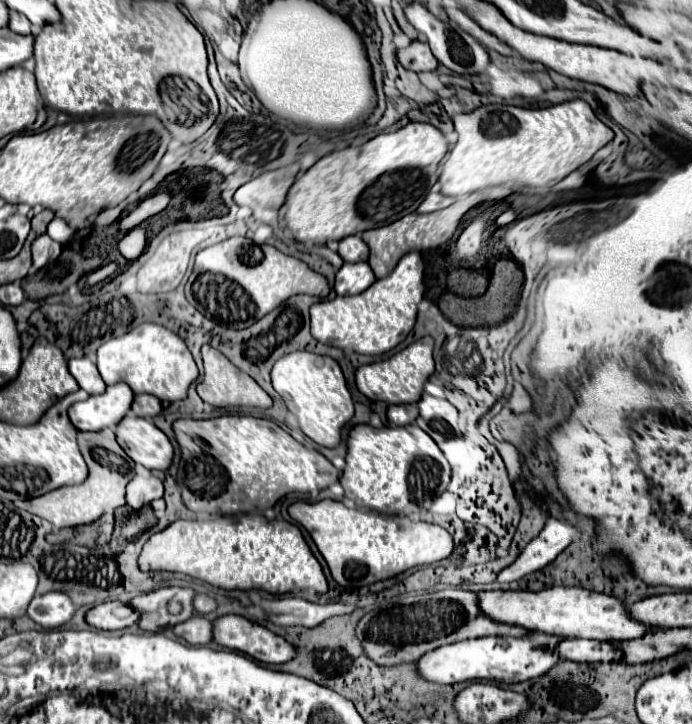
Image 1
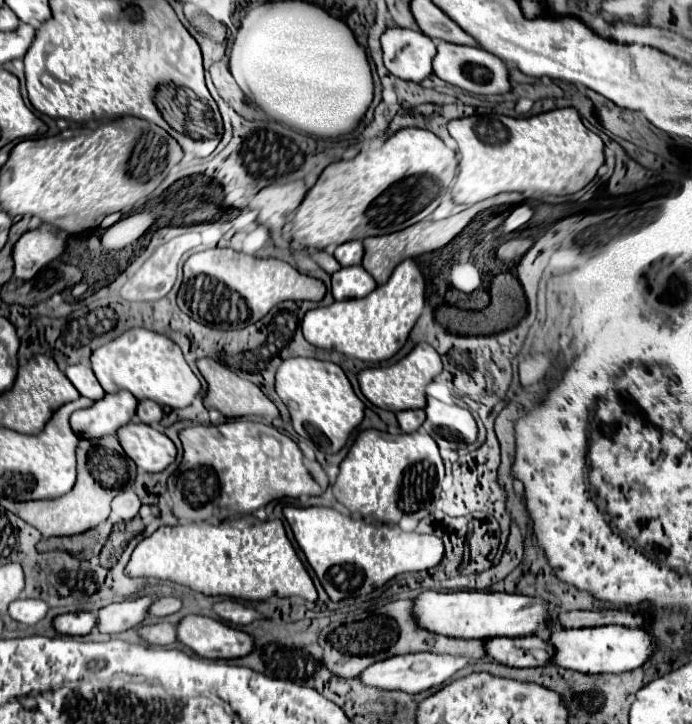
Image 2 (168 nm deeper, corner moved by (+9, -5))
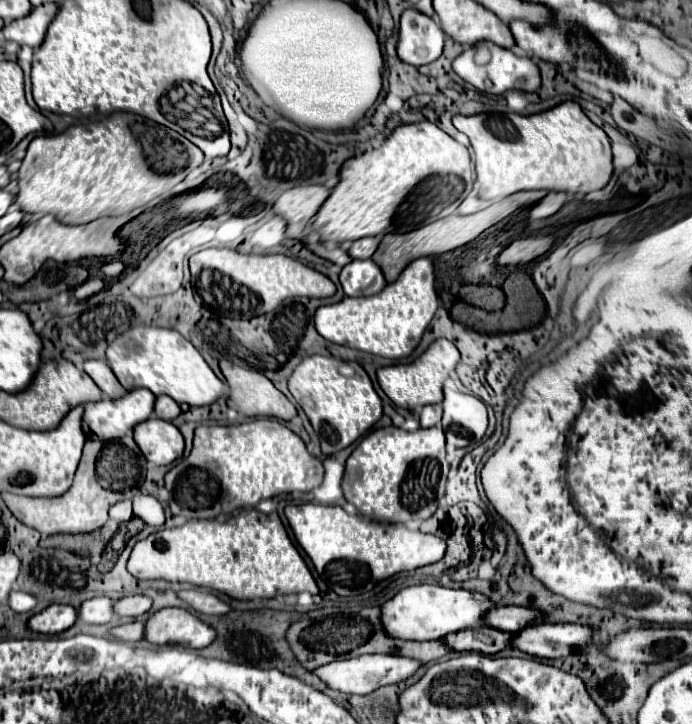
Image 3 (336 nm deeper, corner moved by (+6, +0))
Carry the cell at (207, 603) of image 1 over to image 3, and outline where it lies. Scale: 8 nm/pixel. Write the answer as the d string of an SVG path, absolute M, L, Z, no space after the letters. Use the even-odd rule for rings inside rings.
M125 596L125 598L117 598L113 604L113 610L117 616L127 616L127 618L137 618L141 614L145 614L151 608L151 598L147 596Z

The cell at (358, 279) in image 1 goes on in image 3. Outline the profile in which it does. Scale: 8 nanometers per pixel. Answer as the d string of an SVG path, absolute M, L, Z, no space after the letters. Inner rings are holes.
M353 260L341 270L339 280L347 296L373 296L387 286L381 268L373 260Z

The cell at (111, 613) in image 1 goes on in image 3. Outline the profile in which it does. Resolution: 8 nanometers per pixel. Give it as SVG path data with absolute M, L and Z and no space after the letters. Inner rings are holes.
M51 604L39 614L33 614L27 622L29 630L39 632L39 634L61 634L63 630L71 628L77 620L77 610L71 606L61 606L61 604Z

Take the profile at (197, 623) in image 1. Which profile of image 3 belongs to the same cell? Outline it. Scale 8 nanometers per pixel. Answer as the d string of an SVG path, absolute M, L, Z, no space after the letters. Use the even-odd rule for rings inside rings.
M135 620L135 622L127 622L111 628L111 636L123 642L139 642L141 634L143 634L143 620Z

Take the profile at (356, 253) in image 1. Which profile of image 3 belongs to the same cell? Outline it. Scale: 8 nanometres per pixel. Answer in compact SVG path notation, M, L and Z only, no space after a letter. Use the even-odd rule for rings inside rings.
M373 236L373 238L361 238L357 242L353 242L353 246L349 248L349 256L355 260L365 260L371 258L377 250L377 246L381 244L383 236Z

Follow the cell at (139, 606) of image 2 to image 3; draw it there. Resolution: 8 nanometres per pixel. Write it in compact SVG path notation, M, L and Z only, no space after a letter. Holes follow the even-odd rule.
M107 596L85 600L79 606L77 618L83 620L83 622L87 622L87 624L107 624L107 622L113 622L115 620L113 600L107 598Z

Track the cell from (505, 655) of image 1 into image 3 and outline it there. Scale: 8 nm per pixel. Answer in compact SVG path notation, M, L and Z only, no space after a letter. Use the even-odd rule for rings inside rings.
M365 654L361 658L347 658L347 660L329 662L325 666L319 666L317 670L311 670L311 672L333 690L339 690L343 694L361 694L363 696L363 694L371 694L373 690L377 690L381 686L395 684L395 682L409 678L419 666L421 666L421 662L411 660L411 658L403 658L403 656L395 656L395 654Z

